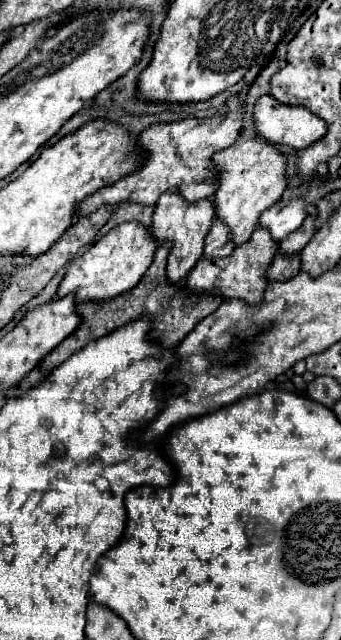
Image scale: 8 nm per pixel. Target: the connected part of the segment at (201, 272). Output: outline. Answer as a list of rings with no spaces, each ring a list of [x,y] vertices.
[[[259,227],[251,235],[249,241],[243,245],[237,245],[231,257],[223,259],[207,259],[203,257],[193,271],[187,277],[187,289],[193,289],[193,293],[219,293],[225,299],[245,299],[249,305],[257,305],[263,299],[265,287],[267,287],[267,269],[273,263],[273,257],[279,251],[279,243],[275,243],[267,229]]]

